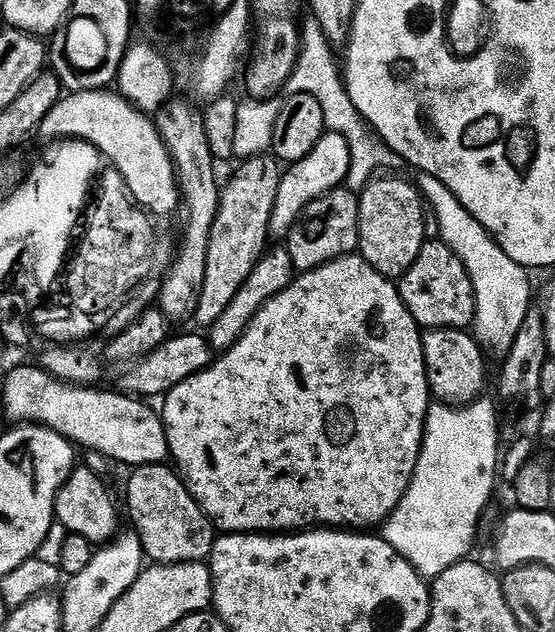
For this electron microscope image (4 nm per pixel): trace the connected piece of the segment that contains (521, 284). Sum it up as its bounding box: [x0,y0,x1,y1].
[416,173,532,359]

